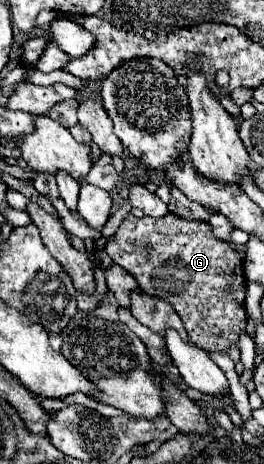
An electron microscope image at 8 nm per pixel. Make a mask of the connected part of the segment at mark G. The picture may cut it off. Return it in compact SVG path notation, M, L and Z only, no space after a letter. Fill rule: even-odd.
M128 214L118 232L106 244L106 254L136 278L144 294L168 302L178 312L192 344L206 352L222 354L228 354L230 346L238 344L240 334L246 328L246 278L242 272L244 256L236 250L234 244L214 238L210 224L190 222L176 214L166 214L164 218L134 218Z

